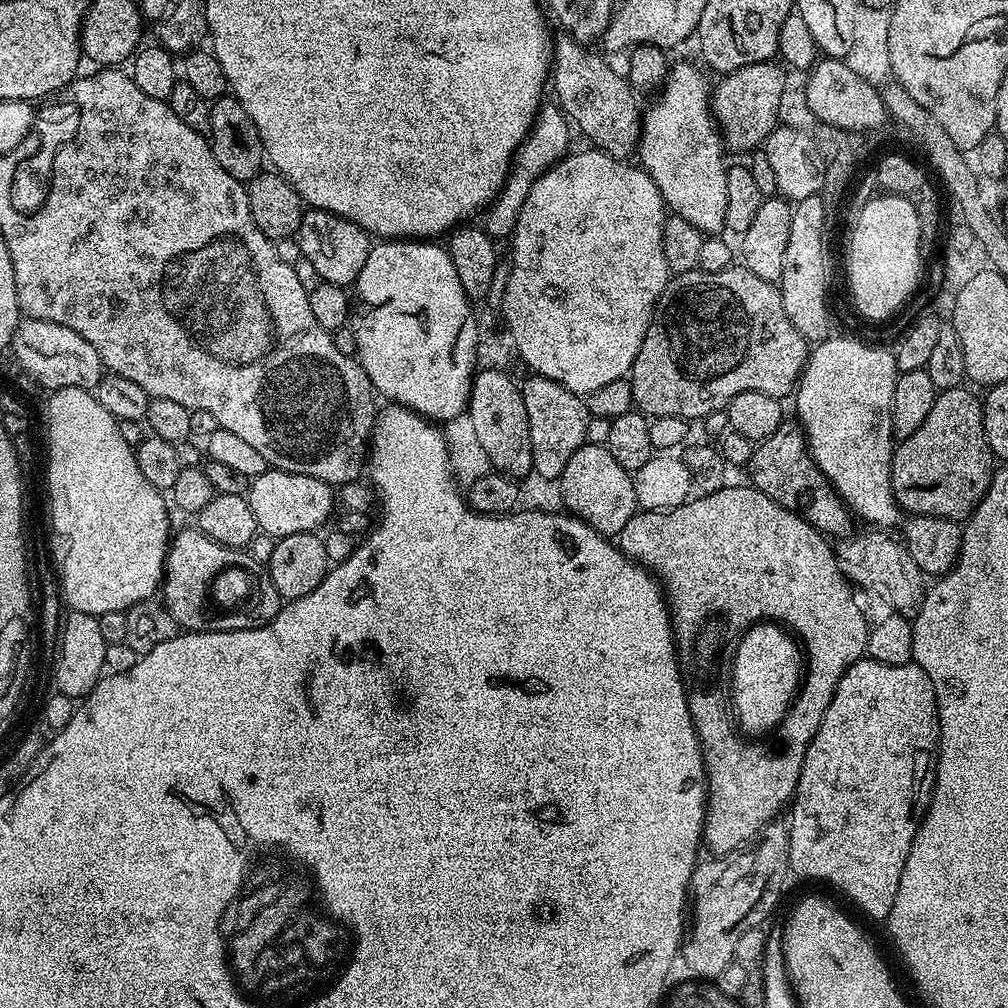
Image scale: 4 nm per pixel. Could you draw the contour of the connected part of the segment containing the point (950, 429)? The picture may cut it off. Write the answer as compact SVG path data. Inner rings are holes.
M961 386L940 392L922 426L895 445L892 493L905 513L964 522L982 502L992 481L994 457L984 429L984 405L971 390Z

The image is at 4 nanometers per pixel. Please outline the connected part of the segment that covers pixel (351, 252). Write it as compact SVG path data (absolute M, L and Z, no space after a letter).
M321 208L305 211L298 239L301 257L309 260L314 270L318 270L321 281L341 286L355 285L358 274L362 274L362 266L366 266L366 258L373 245L370 233L362 226Z

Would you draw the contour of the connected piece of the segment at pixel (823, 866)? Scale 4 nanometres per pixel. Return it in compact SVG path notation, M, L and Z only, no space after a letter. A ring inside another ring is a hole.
M862 658L850 665L838 682L830 710L826 710L826 718L818 726L818 734L814 734L806 750L802 774L790 801L789 869L841 888L866 915L880 922L887 921L894 906L894 894L898 894L898 882L902 882L902 866L906 866L910 846L932 800L939 743L936 691L928 675L915 662L886 665Z

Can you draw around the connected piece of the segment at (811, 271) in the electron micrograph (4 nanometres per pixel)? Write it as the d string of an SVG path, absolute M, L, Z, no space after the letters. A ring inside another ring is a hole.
M823 195L795 201L790 222L790 242L786 242L786 259L778 281L786 318L794 322L794 330L809 342L829 339L833 331L828 317L828 248L824 245L824 219L830 216Z

